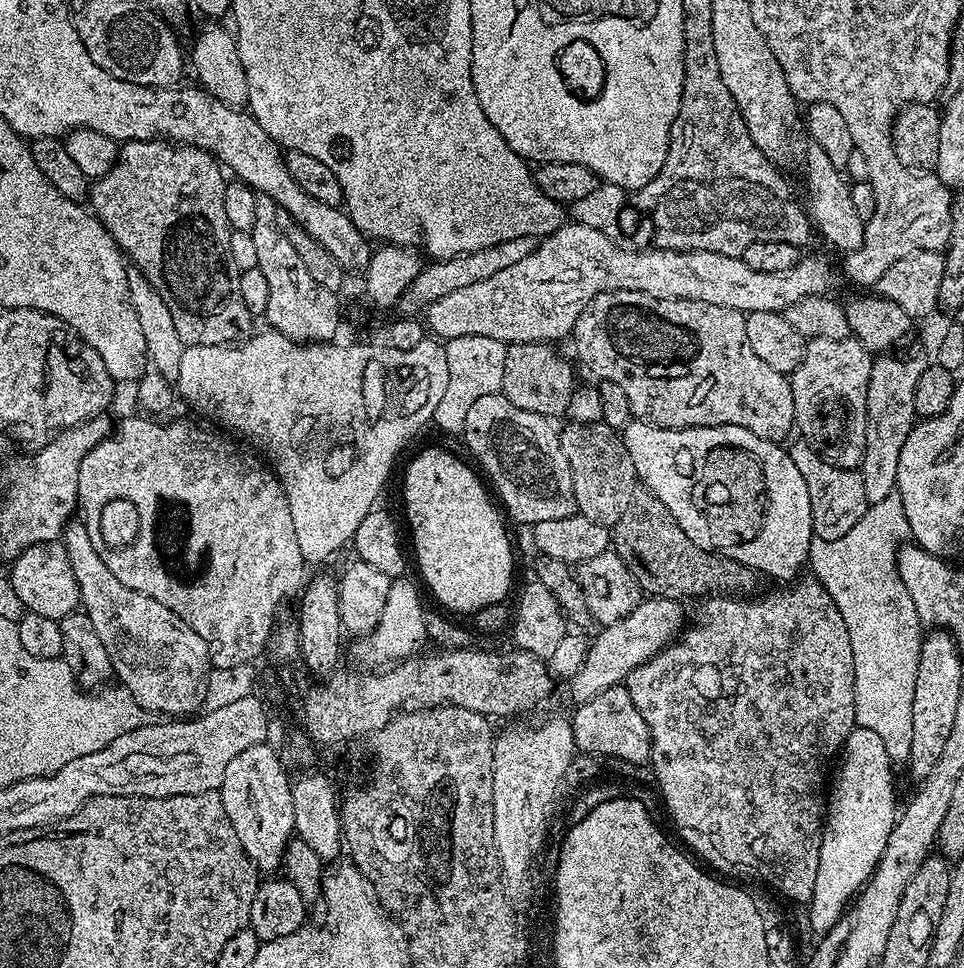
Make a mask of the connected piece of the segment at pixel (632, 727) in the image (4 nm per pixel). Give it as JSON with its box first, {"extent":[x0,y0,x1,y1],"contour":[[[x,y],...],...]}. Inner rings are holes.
{"extent":[570,686,652,764],"contour":[[[617,686],[602,690],[585,704],[576,704],[576,713],[570,716],[574,742],[581,753],[590,755],[608,755],[610,758],[622,758],[628,762],[648,764],[652,759],[652,739],[634,698],[630,698],[627,687]]]}

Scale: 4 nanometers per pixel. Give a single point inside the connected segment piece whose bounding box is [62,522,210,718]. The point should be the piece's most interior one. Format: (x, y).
(161, 662)

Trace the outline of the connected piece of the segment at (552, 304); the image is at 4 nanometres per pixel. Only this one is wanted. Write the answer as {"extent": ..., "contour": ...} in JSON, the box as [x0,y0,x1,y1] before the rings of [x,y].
{"extent":[426,222,832,344],"contour":[[[566,222],[561,228],[553,228],[549,236],[543,237],[539,241],[536,249],[526,255],[522,262],[514,262],[514,266],[506,266],[506,270],[498,270],[498,274],[490,274],[490,278],[482,278],[482,282],[474,282],[474,286],[462,286],[462,290],[454,290],[454,294],[446,294],[446,298],[438,298],[433,304],[427,305],[428,320],[426,328],[433,337],[441,341],[454,338],[461,338],[463,335],[485,335],[486,338],[494,338],[504,342],[504,344],[542,344],[545,342],[557,342],[563,338],[571,337],[572,327],[578,322],[580,312],[588,305],[593,298],[603,292],[613,292],[614,290],[634,290],[642,294],[650,294],[650,298],[674,298],[675,300],[697,300],[698,302],[710,302],[718,306],[733,308],[745,314],[757,312],[758,310],[770,310],[771,312],[783,313],[784,309],[790,307],[794,302],[798,302],[807,296],[818,296],[829,291],[828,287],[832,284],[832,268],[820,256],[805,255],[794,270],[783,272],[782,274],[758,274],[758,270],[750,270],[746,266],[744,259],[738,256],[727,256],[717,252],[675,252],[655,246],[649,247],[649,252],[635,252],[624,244],[615,244],[602,230],[594,230],[594,226],[582,226],[575,222]]]}

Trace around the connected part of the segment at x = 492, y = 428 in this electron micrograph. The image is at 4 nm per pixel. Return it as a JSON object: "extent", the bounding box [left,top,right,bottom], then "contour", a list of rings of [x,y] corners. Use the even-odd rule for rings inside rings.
{"extent":[462,394,577,526],"contour":[[[503,394],[478,398],[466,413],[462,440],[472,451],[471,459],[482,472],[484,467],[483,475],[490,484],[492,479],[491,487],[494,492],[496,487],[495,495],[503,511],[525,526],[577,515],[570,466],[566,454],[562,454],[560,433],[555,427],[552,429],[552,424],[547,416],[514,406]]]}

